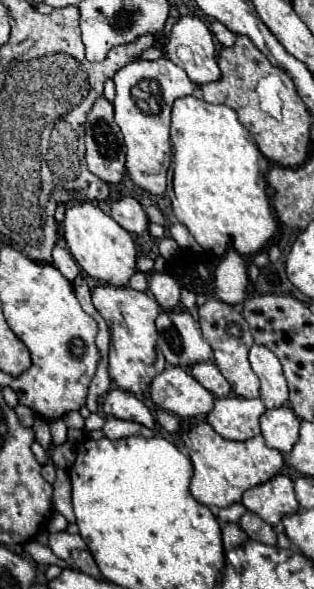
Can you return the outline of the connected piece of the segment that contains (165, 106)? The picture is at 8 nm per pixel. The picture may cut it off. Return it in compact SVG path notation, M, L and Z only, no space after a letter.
M169 58L131 62L121 68L113 80L117 86L113 100L115 122L119 124L127 146L127 172L139 188L161 196L165 192L167 170L173 156L169 142L171 106L177 98L193 94L193 82L185 74L185 70L181 70Z

